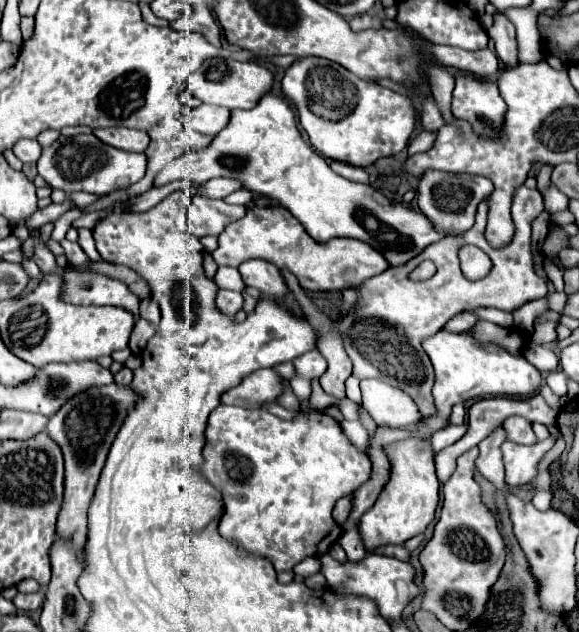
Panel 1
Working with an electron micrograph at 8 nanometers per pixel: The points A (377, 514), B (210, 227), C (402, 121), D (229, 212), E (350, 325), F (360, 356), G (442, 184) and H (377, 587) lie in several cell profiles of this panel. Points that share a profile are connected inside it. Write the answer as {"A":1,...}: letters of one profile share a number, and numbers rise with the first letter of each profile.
{"A":1,"B":2,"C":3,"D":2,"E":4,"F":4,"G":5,"H":6}

